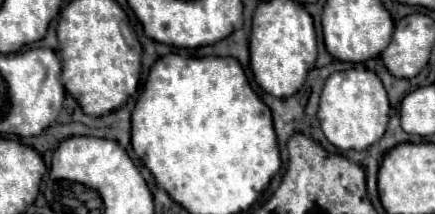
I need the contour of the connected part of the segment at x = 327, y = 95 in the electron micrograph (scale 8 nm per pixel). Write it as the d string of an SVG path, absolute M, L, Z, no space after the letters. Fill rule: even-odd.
M347 69L327 77L323 93L321 93L317 117L331 145L335 145L341 151L347 151L347 149L363 151L375 145L383 137L387 121L389 121L389 109L391 107L389 107L387 91L381 79L373 71Z

